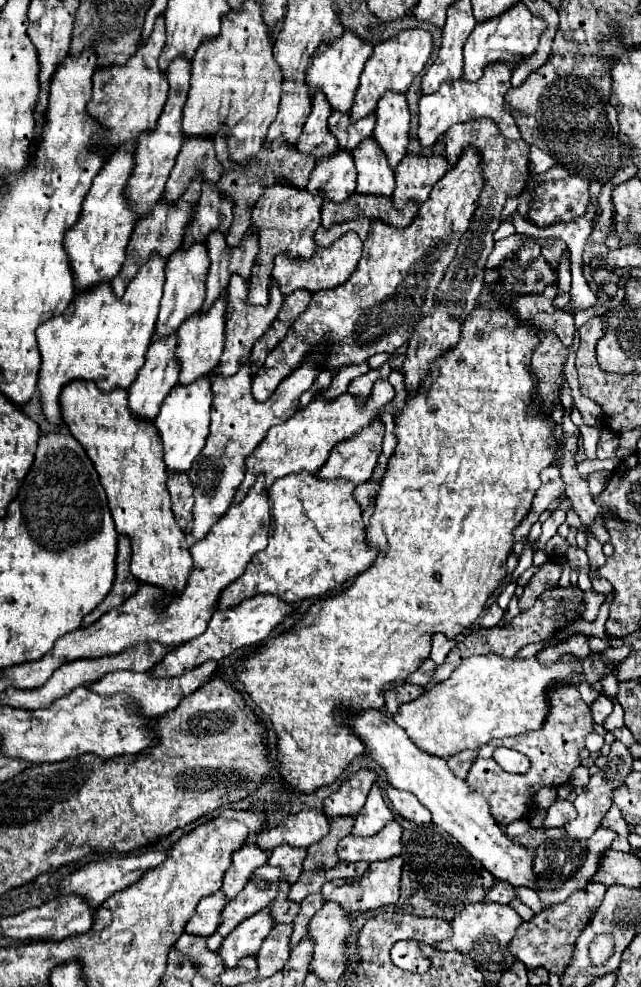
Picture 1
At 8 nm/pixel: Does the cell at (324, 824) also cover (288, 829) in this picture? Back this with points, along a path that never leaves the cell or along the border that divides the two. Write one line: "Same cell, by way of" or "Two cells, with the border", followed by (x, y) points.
Same cell, by way of (319, 833), (300, 837)

